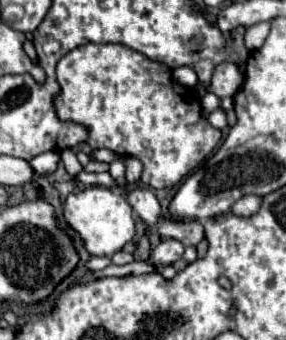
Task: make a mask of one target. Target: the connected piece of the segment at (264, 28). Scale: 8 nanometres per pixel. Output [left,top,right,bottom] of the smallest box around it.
[243,23,269,51]

